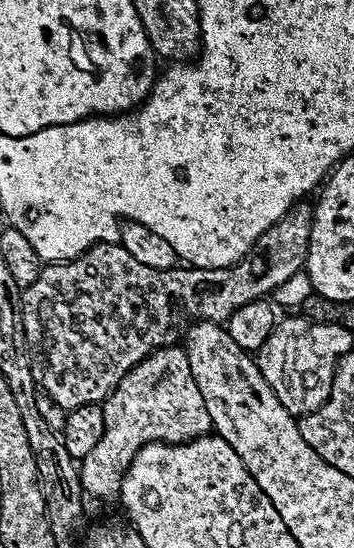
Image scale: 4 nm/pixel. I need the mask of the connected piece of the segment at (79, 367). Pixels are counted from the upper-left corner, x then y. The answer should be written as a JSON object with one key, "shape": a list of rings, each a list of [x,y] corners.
{"shape":[[[306,202],[295,203],[294,207],[286,209],[285,214],[280,216],[278,221],[272,224],[268,230],[264,230],[264,234],[260,234],[260,238],[254,242],[254,245],[248,249],[241,260],[231,264],[228,268],[175,266],[164,270],[156,270],[152,266],[144,266],[144,262],[136,262],[136,258],[132,258],[132,254],[128,254],[128,250],[124,250],[121,243],[118,242],[113,244],[93,244],[87,252],[81,252],[74,260],[47,263],[43,267],[42,273],[36,278],[36,282],[32,282],[27,288],[22,289],[22,321],[24,322],[24,334],[26,335],[28,350],[30,351],[30,365],[32,366],[35,385],[40,386],[41,391],[52,398],[52,402],[56,402],[61,408],[67,410],[79,408],[85,404],[102,404],[120,382],[120,378],[124,378],[124,374],[128,370],[132,370],[145,356],[151,356],[157,348],[165,348],[171,343],[170,300],[175,300],[188,315],[194,316],[190,318],[193,318],[195,321],[213,320],[215,322],[225,322],[230,319],[231,314],[236,310],[240,310],[240,306],[244,306],[253,300],[269,297],[280,286],[284,286],[284,282],[288,282],[288,278],[292,278],[298,272],[303,271],[306,267],[306,255],[308,254],[308,242],[312,234],[313,217],[314,209],[309,203],[307,205]]]}

